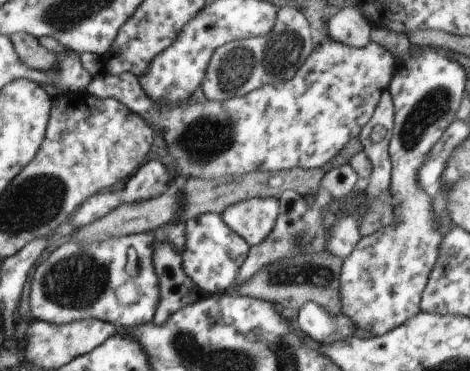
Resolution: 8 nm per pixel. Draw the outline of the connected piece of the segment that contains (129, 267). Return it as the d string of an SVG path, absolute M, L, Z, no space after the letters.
M153 232L109 238L94 244L67 242L48 254L33 273L29 305L33 317L54 324L94 319L120 328L151 323L160 302L159 276L154 268Z

